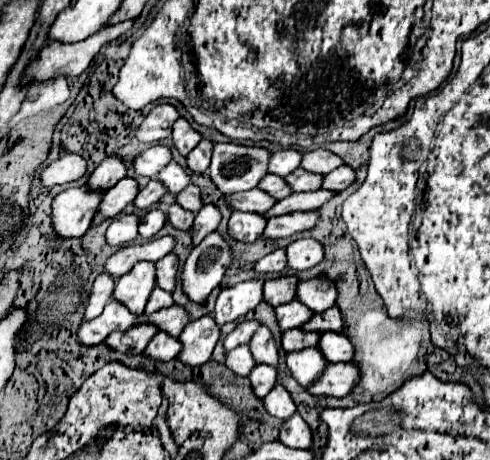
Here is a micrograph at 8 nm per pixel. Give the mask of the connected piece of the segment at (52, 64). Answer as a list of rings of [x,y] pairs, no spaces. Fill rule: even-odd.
[[[126,20],[126,22],[120,22],[120,24],[112,24],[112,26],[108,26],[108,28],[104,26],[104,28],[100,28],[100,32],[92,34],[90,38],[86,38],[86,40],[82,40],[82,42],[72,42],[72,44],[46,44],[46,46],[40,50],[38,60],[34,60],[34,62],[26,68],[26,72],[24,72],[24,84],[50,80],[50,78],[60,76],[60,74],[66,76],[66,78],[76,78],[76,76],[80,76],[80,74],[88,68],[88,64],[92,62],[92,58],[98,54],[98,50],[100,50],[104,44],[120,38],[120,36],[126,34],[132,26],[134,26],[134,20]]]

